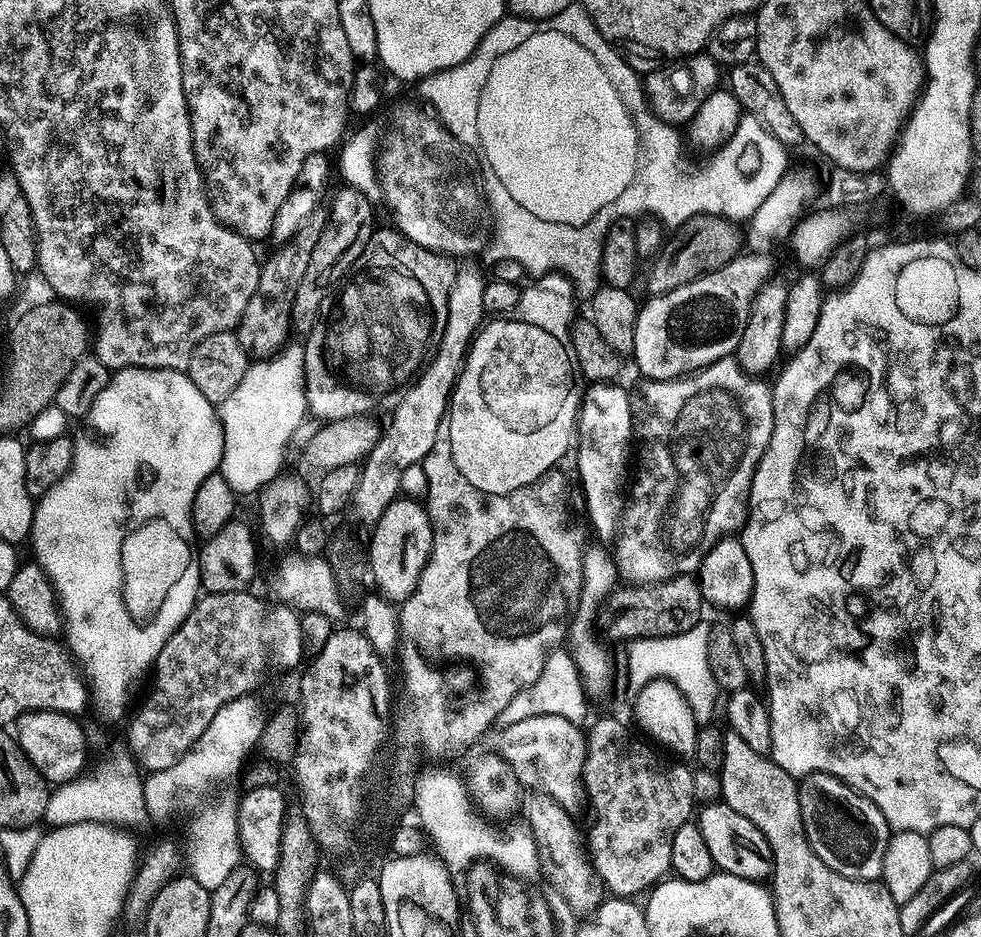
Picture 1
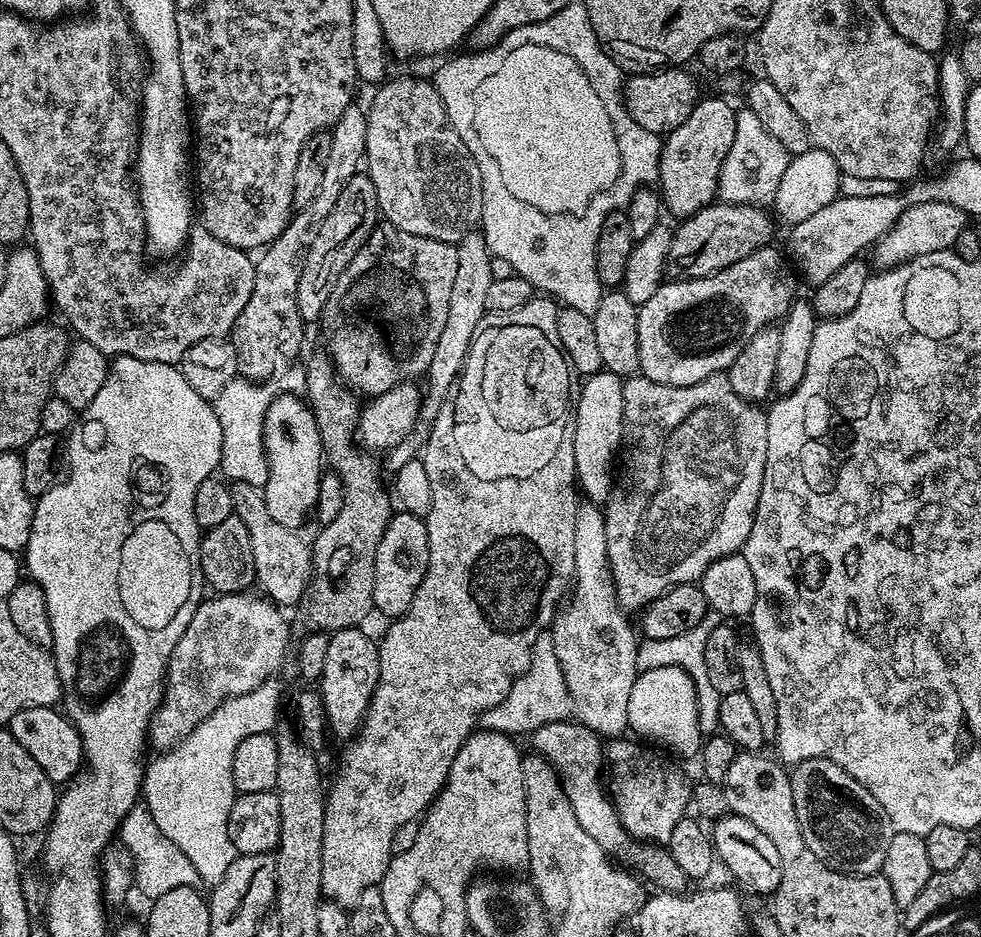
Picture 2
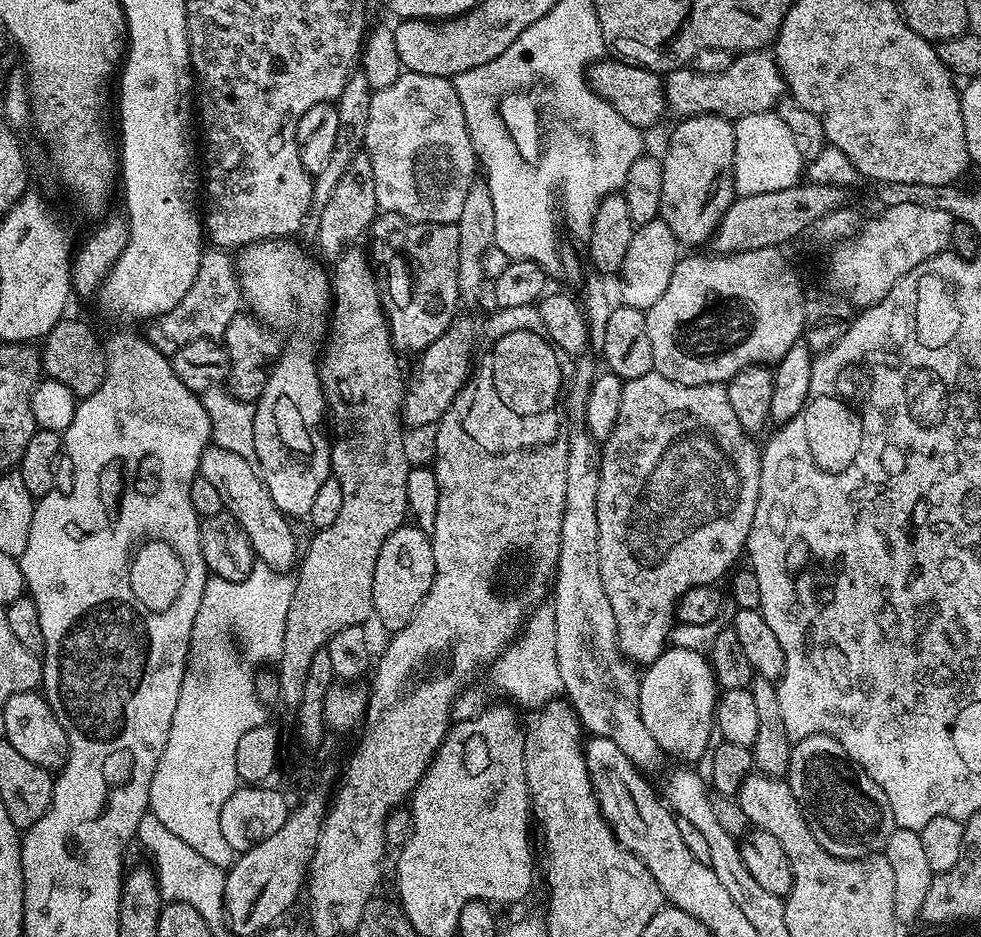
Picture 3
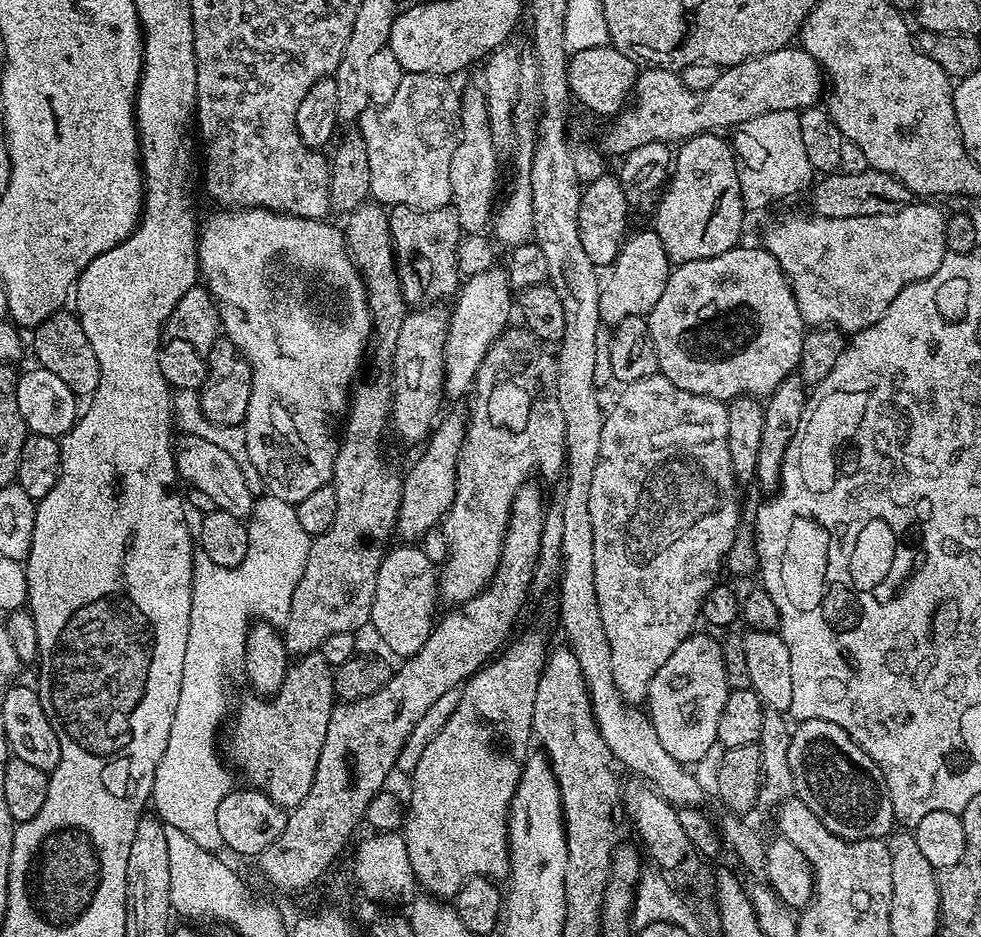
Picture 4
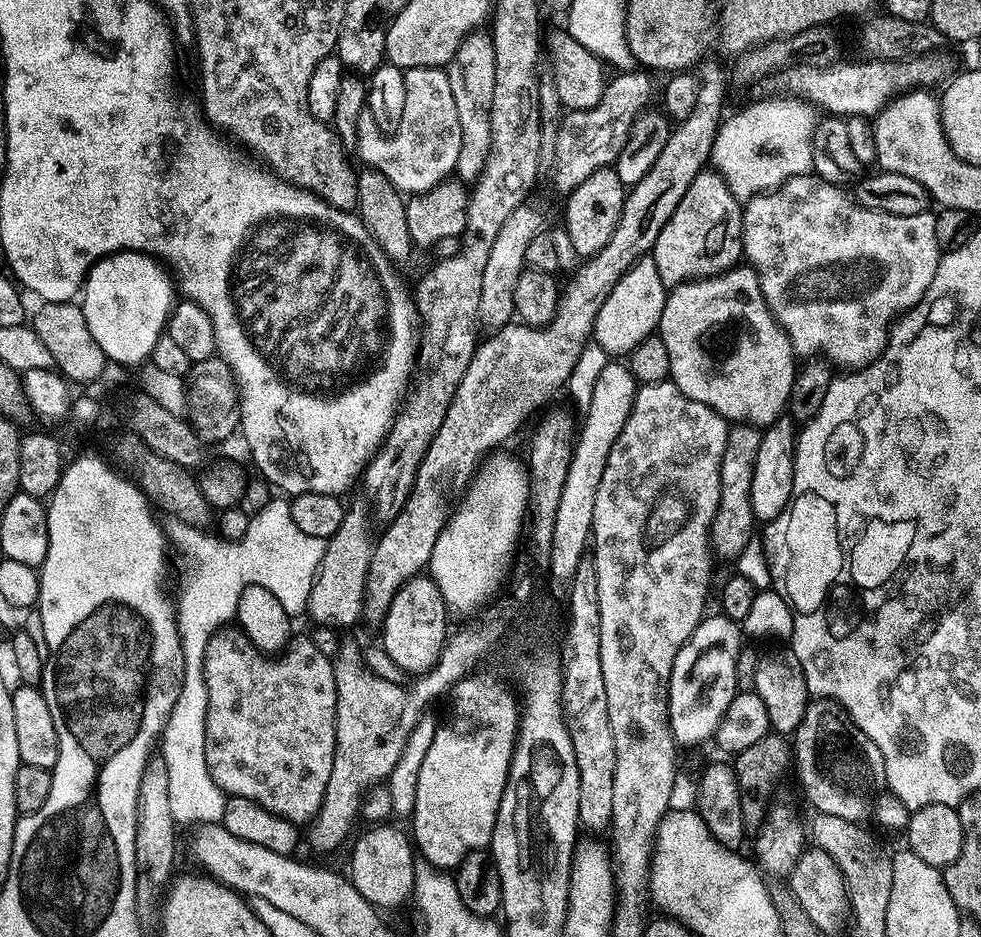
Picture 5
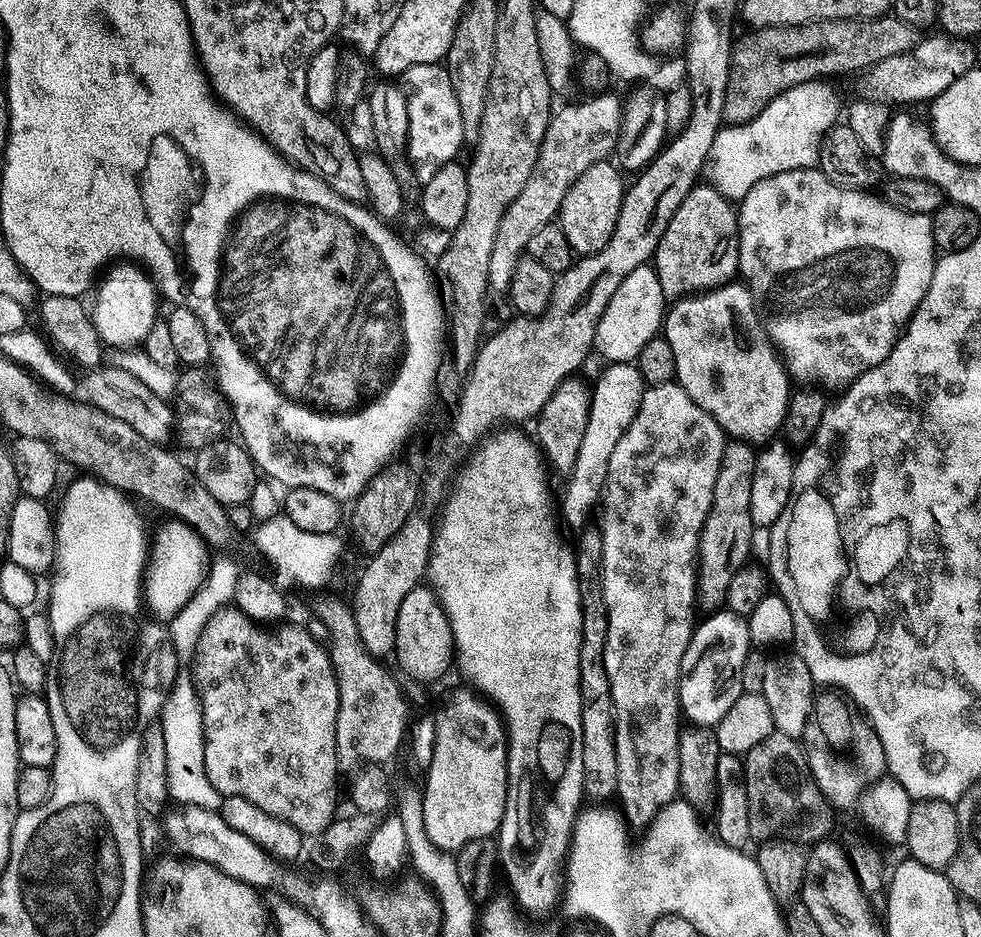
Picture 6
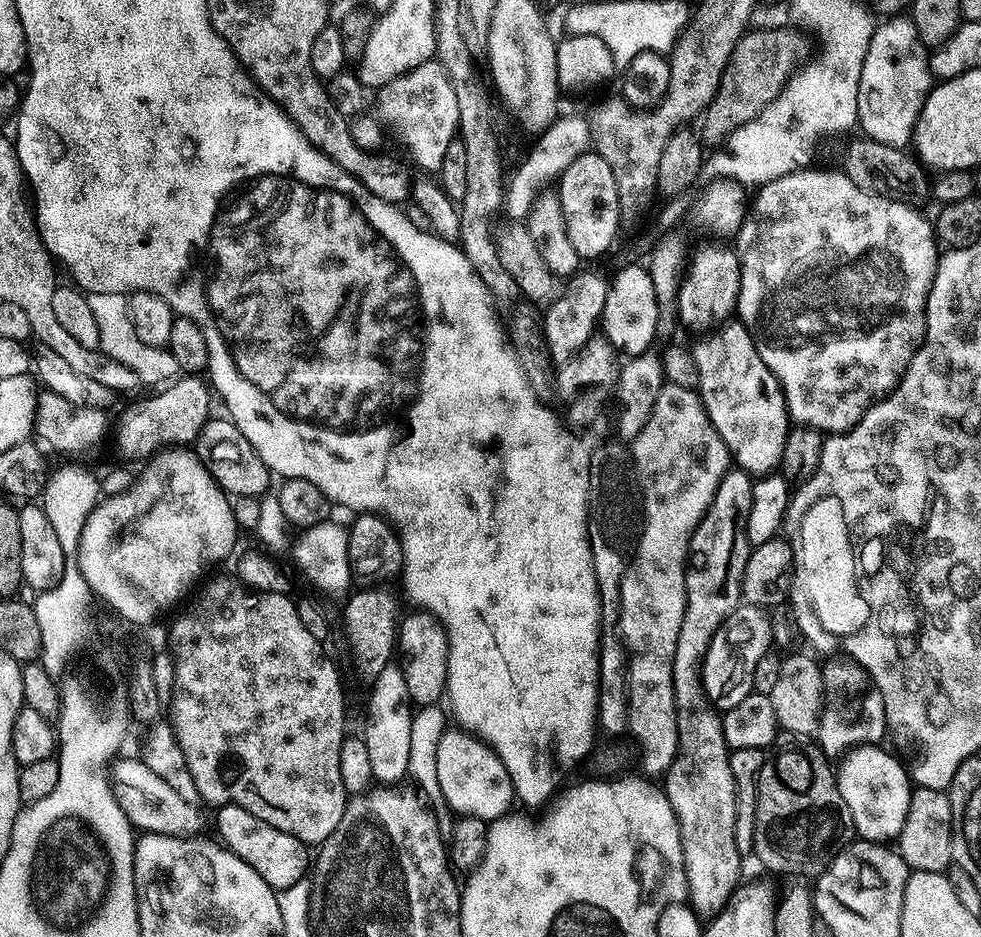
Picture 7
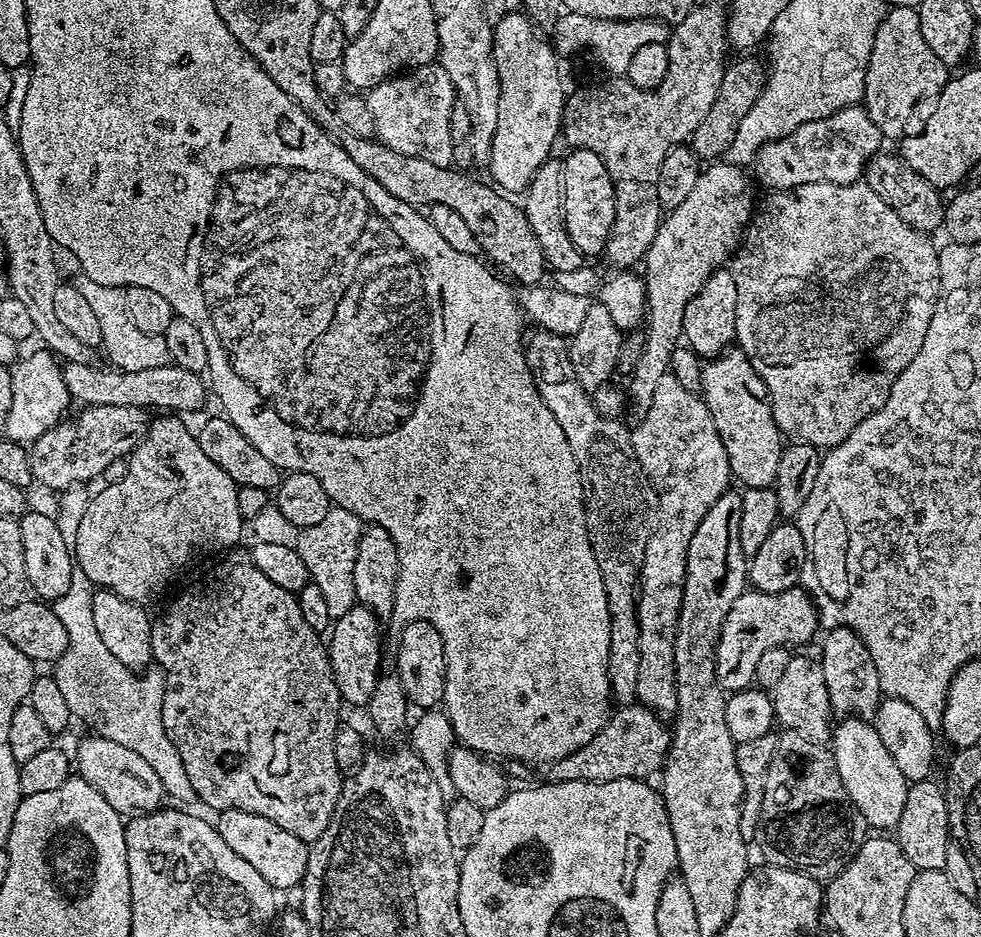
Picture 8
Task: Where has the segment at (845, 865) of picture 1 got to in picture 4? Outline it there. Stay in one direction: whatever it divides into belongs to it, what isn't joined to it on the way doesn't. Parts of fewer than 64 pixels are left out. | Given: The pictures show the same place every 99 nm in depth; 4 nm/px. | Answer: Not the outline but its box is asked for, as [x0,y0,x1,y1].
[790,720,893,840]

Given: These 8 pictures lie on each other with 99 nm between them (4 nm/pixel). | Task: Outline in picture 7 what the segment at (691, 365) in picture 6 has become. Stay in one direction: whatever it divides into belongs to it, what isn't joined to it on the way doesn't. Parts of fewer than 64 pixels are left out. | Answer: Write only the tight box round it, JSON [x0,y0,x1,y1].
[690,319,790,478]

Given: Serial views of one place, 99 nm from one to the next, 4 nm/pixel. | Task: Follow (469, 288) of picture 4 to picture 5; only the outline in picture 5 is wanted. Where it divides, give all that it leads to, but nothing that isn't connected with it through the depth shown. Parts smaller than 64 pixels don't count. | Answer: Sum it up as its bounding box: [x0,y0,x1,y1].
[476,204,544,330]

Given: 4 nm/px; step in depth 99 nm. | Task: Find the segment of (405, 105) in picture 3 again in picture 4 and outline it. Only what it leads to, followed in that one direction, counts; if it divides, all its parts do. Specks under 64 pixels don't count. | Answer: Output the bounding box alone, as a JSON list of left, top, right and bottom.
[358,72,461,212]

